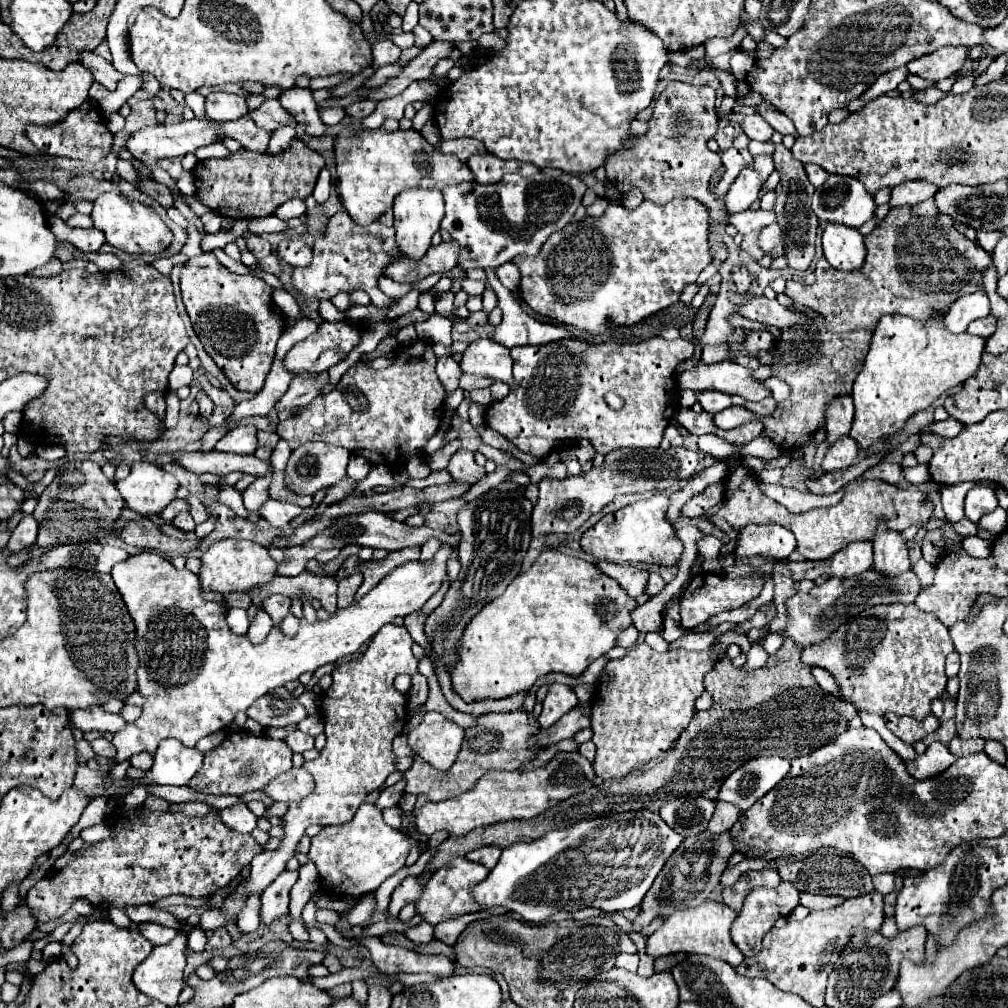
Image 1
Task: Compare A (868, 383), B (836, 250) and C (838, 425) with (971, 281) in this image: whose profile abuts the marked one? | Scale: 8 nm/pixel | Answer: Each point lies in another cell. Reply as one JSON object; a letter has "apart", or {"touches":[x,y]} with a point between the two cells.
{"A":{"touches":[874,331]},"B":{"touches":[842,270]},"C":{"touches":[830,403]}}

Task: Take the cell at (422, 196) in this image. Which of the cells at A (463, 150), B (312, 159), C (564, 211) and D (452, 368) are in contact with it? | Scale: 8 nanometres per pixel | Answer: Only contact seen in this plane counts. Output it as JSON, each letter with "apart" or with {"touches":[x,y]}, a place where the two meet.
{"A":"apart","B":"apart","C":{"touches":[443,210]},"D":"apart"}

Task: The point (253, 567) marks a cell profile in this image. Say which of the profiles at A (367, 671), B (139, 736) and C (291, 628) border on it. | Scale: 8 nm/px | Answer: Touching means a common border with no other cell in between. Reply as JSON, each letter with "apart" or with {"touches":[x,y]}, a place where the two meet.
{"A":"apart","B":{"touches":[200,582]},"C":"apart"}

